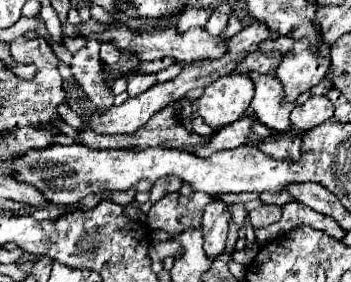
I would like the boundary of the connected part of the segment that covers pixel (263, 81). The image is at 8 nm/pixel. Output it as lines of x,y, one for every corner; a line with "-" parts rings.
248,73
248,77
254,83
254,99
252,99
252,111
256,113
258,121
262,121
266,127
276,131
290,131
290,111
296,107
296,103
280,105
280,99
284,95
282,83
274,75
260,75
260,73

